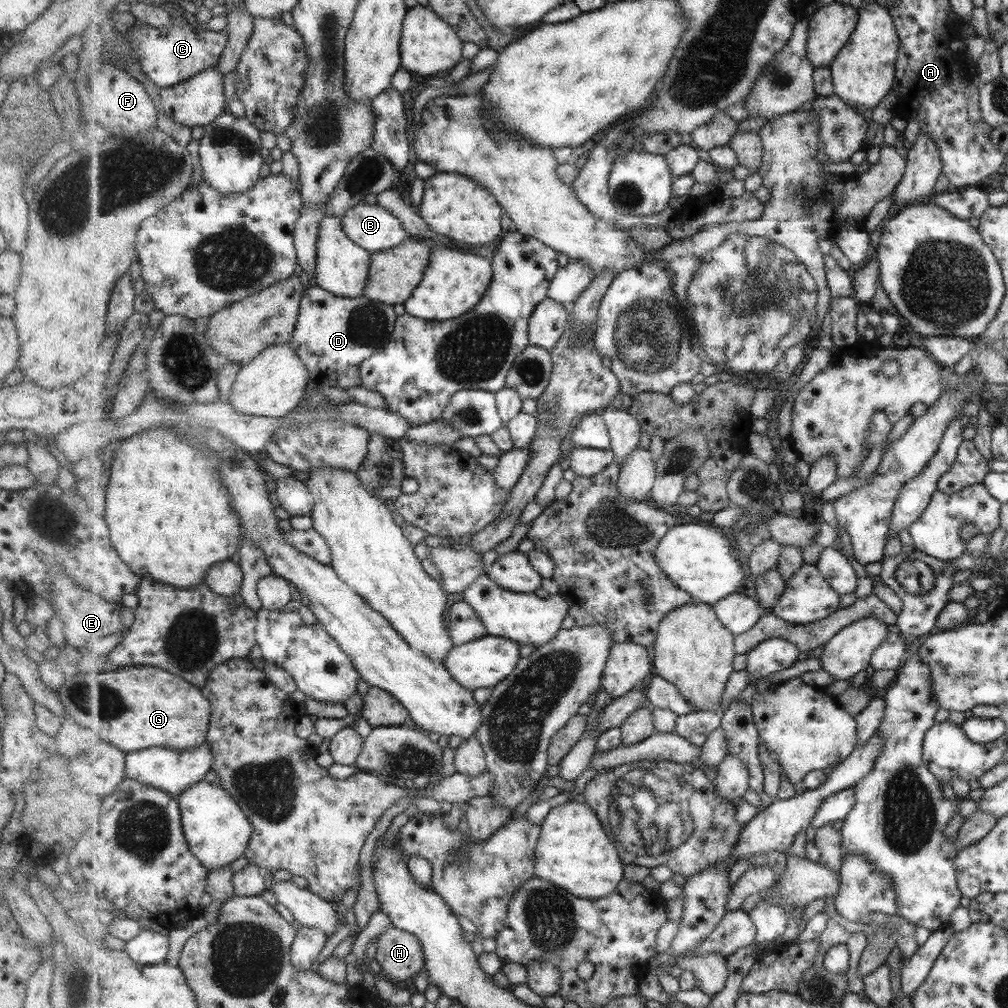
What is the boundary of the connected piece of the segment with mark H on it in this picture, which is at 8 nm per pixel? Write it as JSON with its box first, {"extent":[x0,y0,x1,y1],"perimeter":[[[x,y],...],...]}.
{"extent":[375,926,427,985],"perimeter":[[[393,926],[377,937],[375,960],[381,966],[380,972],[400,985],[404,985],[409,978],[415,979],[415,976],[421,974],[427,965],[424,946],[421,944],[420,938]]]}

